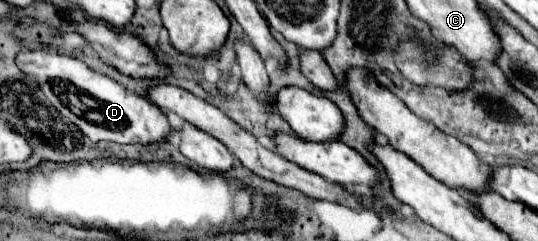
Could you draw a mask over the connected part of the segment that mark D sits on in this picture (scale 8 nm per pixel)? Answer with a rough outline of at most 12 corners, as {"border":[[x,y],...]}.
{"border":[[20,52],[54,108],[92,142],[154,144],[158,106],[82,60]]}

